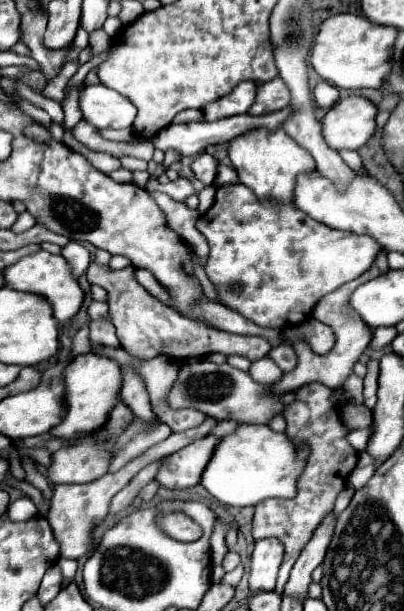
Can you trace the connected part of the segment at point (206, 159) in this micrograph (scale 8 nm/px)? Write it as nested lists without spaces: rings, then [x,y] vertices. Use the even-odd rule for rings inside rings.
[[[202,153],[202,155],[198,155],[194,159],[194,163],[192,163],[190,169],[192,169],[194,177],[200,179],[204,185],[212,185],[214,179],[216,179],[216,165],[218,165],[218,161],[212,155]]]

